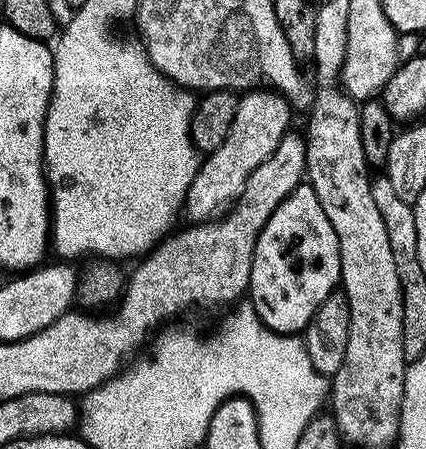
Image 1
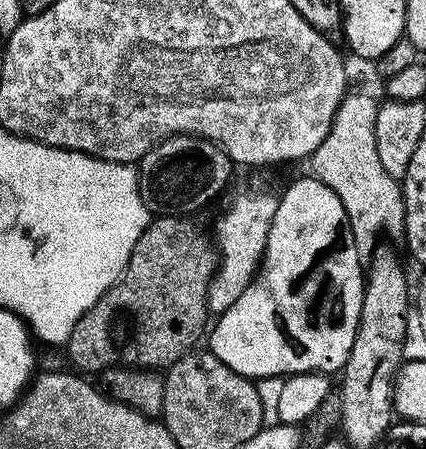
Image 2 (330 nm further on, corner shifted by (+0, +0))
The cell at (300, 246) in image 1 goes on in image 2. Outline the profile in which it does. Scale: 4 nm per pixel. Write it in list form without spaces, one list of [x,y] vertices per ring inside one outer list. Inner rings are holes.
[[[307,179],[294,181],[285,192],[282,192],[280,205],[274,214],[274,222],[270,226],[270,234],[264,247],[264,258],[260,262],[260,270],[256,274],[254,283],[246,289],[242,294],[242,298],[238,298],[238,302],[234,302],[234,306],[230,306],[230,310],[219,313],[217,320],[220,321],[216,325],[214,325],[215,323],[211,325],[211,328],[213,328],[210,350],[218,359],[226,362],[226,366],[230,366],[230,370],[249,378],[267,376],[287,378],[298,372],[336,374],[343,369],[346,358],[350,358],[350,350],[354,346],[354,338],[356,337],[358,322],[362,314],[366,268],[362,263],[362,257],[358,254],[358,246],[354,242],[354,234],[350,230],[348,219],[346,218],[346,210],[342,206],[338,194],[334,194],[334,190],[330,190],[321,180]]]

